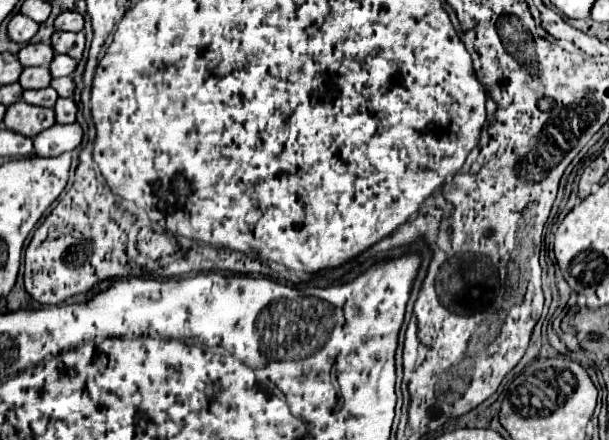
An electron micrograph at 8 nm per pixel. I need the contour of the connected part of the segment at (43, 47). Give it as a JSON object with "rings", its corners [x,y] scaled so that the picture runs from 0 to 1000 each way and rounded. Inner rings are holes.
{"rings":[[[46,98],[30,120],[30,134],[39,152],[62,152],[62,148],[79,152],[82,139],[89,134],[89,111],[79,98]]]}

